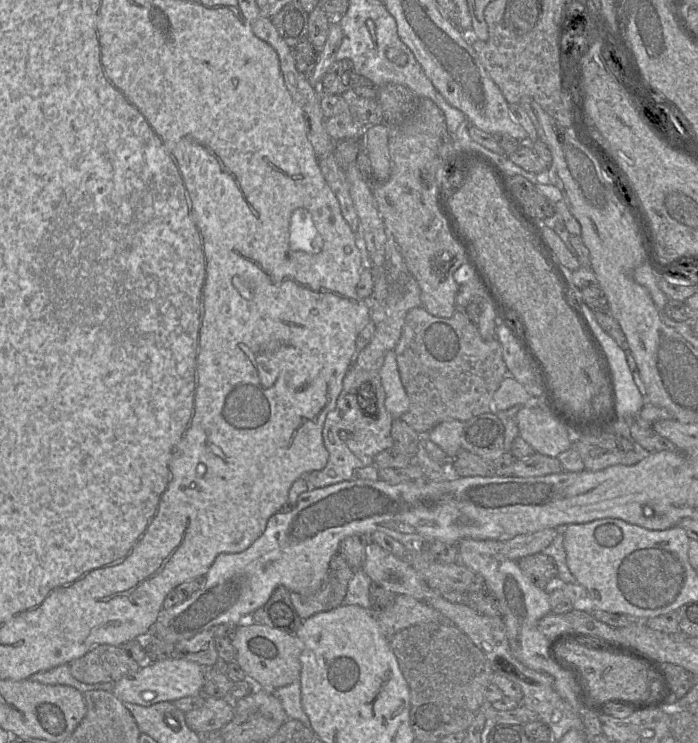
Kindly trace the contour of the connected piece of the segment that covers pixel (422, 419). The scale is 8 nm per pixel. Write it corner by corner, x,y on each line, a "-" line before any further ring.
423,307
409,310
394,351
400,379
409,398
409,408
401,420
421,435
445,421
467,422
473,417
492,412
492,397
508,373
498,340
484,340
477,324
467,317
463,309
457,309
450,318
433,316

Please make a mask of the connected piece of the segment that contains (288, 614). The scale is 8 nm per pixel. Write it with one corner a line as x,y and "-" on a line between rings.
278,586
268,602
254,611
248,620
277,628
290,635
295,635
304,621
292,604
290,591
284,586

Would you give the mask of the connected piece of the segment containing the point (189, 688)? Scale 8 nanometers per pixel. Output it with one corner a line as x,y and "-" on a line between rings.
179,658
146,662
131,675
124,676
114,683
112,693
122,702
150,706
161,701
173,702
183,697
202,693
202,666

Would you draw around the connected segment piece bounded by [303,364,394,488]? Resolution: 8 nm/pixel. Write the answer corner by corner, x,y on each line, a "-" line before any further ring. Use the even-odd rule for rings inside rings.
357,364
349,367
336,406
327,414
323,426
323,442
329,453
327,464
323,469
303,476
311,488
353,480
355,469
372,465
378,453
393,446
391,426
394,418
385,407
385,391
380,372
372,372
372,366
366,367
365,370
360,369
-
360,396
365,397
365,401
360,401
-
340,430
346,431
345,442
339,437

